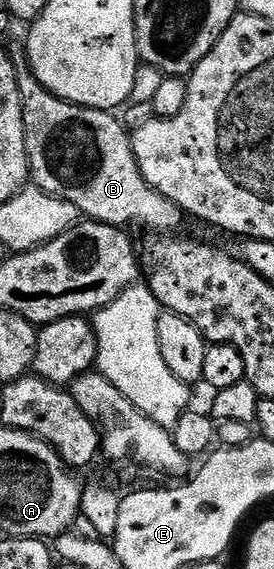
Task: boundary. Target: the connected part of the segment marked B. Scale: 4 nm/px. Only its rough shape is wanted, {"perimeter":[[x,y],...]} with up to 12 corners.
{"perimeter":[[22,76],[44,192],[117,228],[178,232],[130,130]]}

